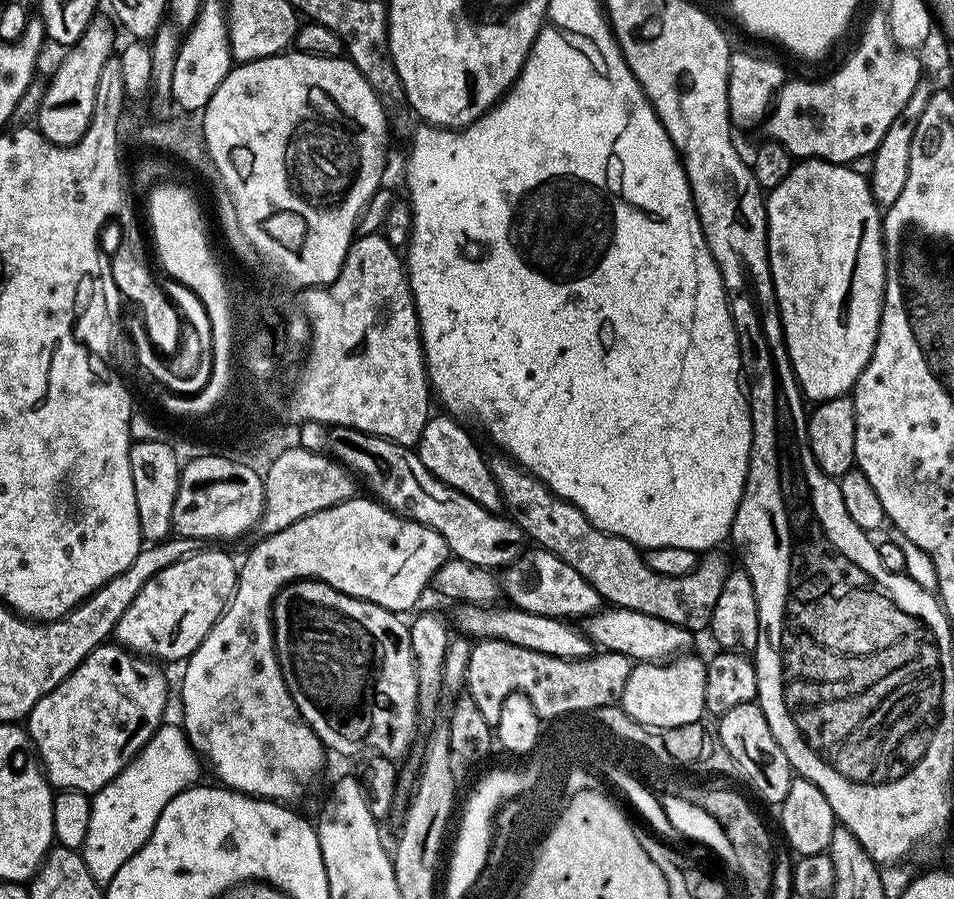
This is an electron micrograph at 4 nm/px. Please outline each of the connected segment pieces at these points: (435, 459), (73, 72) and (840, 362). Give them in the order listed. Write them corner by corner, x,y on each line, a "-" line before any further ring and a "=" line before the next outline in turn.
448,414
443,415
429,415
422,430
422,438
418,445
422,466
426,466
426,470
430,470
430,474
434,474
434,478
438,478
446,486
466,494
466,498
474,498
478,506
491,512
500,512
502,501
498,482
494,482
490,474
485,453
480,453
479,446
472,441
471,434
460,425
463,423
459,419
=
97,14
92,17
82,38
78,38
78,42
65,51
68,53
65,54
64,61
57,66
52,80
47,81
45,96
41,100
41,108
34,124
50,142
58,145
73,144
82,138
82,134
86,134
90,126
96,109
98,78
102,74
102,66
106,66
106,62
113,59
112,47
116,44
117,29
113,21
105,16
=
801,159
793,163
790,174
782,178
777,188
771,189
766,196
768,210
768,261
772,271
772,281
776,291
776,301
780,307
780,317
784,327
784,341
788,347
788,357
796,380
800,384
801,393
813,403
833,400
834,397
847,395
856,385
857,378
869,364
872,351
878,338
880,315
884,305
884,230
882,227
882,209
872,197
872,187
868,178
862,174
854,174
847,164
831,164
828,160

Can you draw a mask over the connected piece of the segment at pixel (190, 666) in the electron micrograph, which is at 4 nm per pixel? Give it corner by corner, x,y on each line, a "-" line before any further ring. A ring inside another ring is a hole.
353,498
318,514
310,514
294,522
294,526
286,526
286,530
278,530
278,534
257,539
244,564
242,560
239,565
236,589
227,608
218,622
214,622
210,634
206,634
198,650
194,650
183,665
180,704
184,707
184,734
197,753
207,763
208,760
212,763
220,779
217,781
234,792
245,792
248,796
277,802
292,802
288,800
302,799
324,772
325,744
300,716
276,654
272,607
279,592
296,581
320,580
342,594
363,597
366,592
364,579
367,576
372,580
413,580
416,584
427,585
440,569
441,561
432,560
436,556
437,541
431,528
398,516
383,506
376,506
372,512
373,501
360,499
-
375,532
380,549
368,556
364,549
368,544
367,536

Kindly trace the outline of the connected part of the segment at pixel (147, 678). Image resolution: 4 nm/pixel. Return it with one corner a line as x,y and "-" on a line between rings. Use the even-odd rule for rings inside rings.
105,642
32,707
26,717
26,736
42,761
53,789
78,788
95,794
143,750
146,742
150,742
156,729
165,723
164,711
168,708
168,680
159,667
163,668
119,643

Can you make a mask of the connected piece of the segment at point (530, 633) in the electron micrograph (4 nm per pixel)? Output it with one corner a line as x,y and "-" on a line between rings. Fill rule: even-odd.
462,604
455,610
457,633
463,634
473,641
505,640
519,648
537,652
543,656
553,656
563,660
582,660
593,655
594,645
575,623
556,620
552,616
530,614
515,606
485,606
483,604

